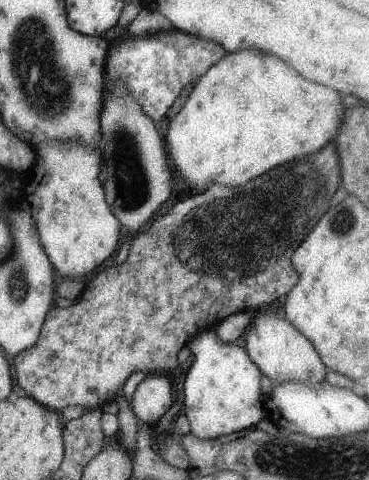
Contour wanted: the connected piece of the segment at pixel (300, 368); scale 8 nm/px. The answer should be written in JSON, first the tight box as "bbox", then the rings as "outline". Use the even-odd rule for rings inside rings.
{"bbox":[244,310,326,388],"outline":[[[267,310],[256,312],[258,318],[254,316],[244,336],[244,351],[250,361],[254,362],[258,371],[266,374],[272,383],[300,380],[306,382],[306,386],[314,388],[316,383],[325,378],[326,369],[312,344],[285,319],[276,318],[272,314],[269,317]]]}

